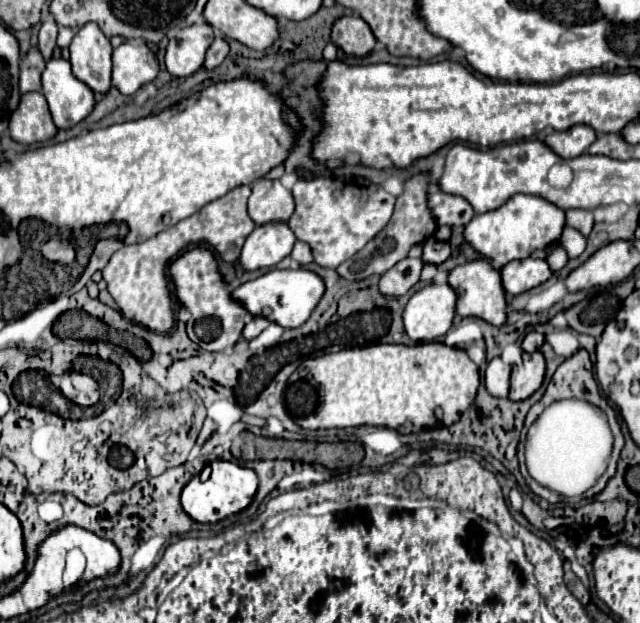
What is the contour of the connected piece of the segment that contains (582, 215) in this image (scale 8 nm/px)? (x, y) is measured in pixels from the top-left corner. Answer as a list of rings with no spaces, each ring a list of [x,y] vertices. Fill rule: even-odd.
[[[568,209],[566,211],[566,225],[578,229],[582,235],[588,235],[594,225],[594,217],[586,209]]]

